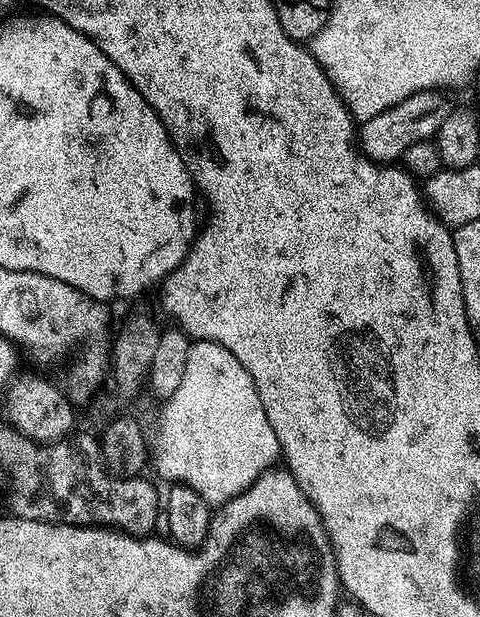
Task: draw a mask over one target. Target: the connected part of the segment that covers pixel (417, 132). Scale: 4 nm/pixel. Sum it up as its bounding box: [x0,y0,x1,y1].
[358,89,450,163]

